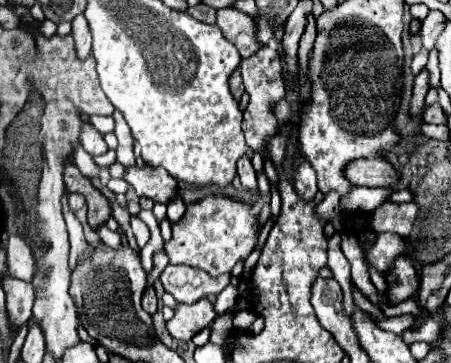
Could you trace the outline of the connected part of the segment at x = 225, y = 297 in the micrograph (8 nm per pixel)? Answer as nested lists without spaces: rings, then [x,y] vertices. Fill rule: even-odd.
[[[228,285],[228,287],[218,295],[218,299],[216,299],[216,303],[214,303],[216,313],[218,313],[218,315],[224,315],[228,309],[232,309],[234,303],[236,303],[236,297],[238,297],[238,289],[236,289],[234,285]]]

